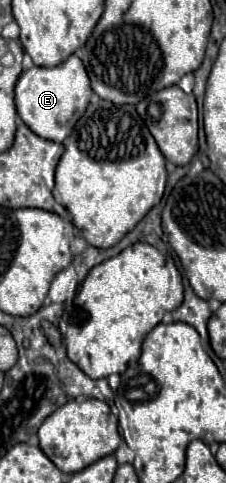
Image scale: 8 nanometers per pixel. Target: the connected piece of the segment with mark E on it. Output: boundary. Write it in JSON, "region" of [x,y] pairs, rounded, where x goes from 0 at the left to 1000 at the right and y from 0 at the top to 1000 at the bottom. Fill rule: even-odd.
{"region":[[[319,112],[265,137],[239,141],[150,137],[97,149],[71,174],[71,228],[80,240],[150,277],[230,294],[274,294],[319,273],[336,253],[363,244],[398,211],[398,199],[407,199],[407,178],[381,141],[363,124]]]}

